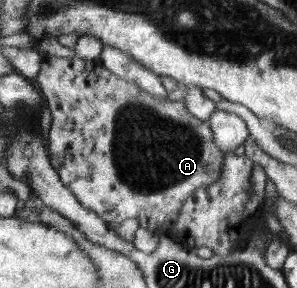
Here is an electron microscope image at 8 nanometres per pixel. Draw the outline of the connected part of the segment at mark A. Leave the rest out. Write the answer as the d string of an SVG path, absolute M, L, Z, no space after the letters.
M47 56L40 65L40 70L34 79L40 93L46 99L47 106L51 112L51 127L49 130L49 147L51 159L50 162L57 169L58 175L67 187L77 196L79 203L83 207L94 211L101 219L104 219L108 226L113 228L119 227L125 219L143 219L143 225L147 223L155 223L157 225L169 225L171 221L176 221L179 211L186 199L194 193L198 187L210 186L216 182L222 174L222 165L225 161L225 153L221 151L214 143L214 132L212 131L208 121L203 122L191 115L187 110L185 103L172 101L167 98L157 98L144 89L139 87L139 82L130 82L127 79L120 78L108 69L105 69L99 59L85 60L80 57L57 57Z

